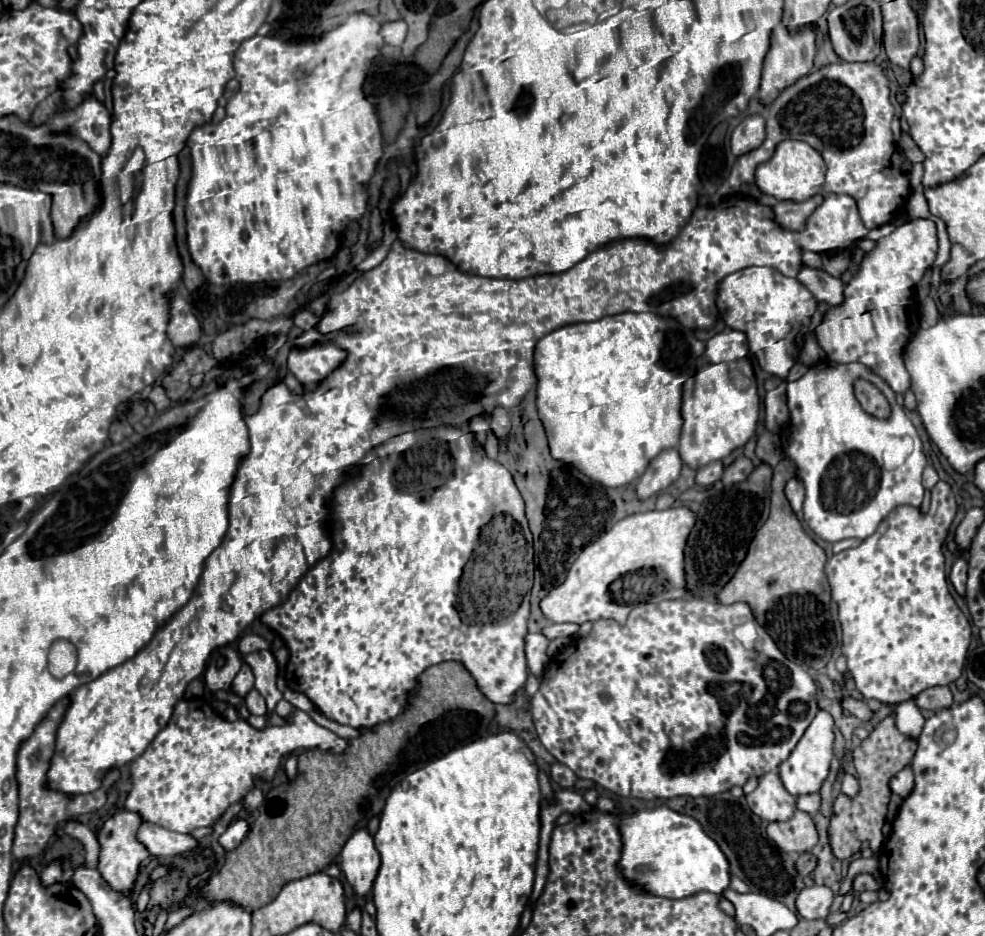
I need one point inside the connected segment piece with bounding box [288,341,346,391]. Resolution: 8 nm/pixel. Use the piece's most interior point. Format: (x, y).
(309, 365)

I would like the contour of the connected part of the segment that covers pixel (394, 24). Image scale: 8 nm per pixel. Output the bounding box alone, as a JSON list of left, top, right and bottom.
[380,19,406,47]

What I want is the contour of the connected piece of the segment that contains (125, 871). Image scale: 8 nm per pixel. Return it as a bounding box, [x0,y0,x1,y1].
[96,809,150,895]

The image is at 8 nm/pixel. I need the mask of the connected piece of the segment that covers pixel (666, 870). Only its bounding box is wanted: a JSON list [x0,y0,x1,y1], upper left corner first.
[614,805,730,899]

